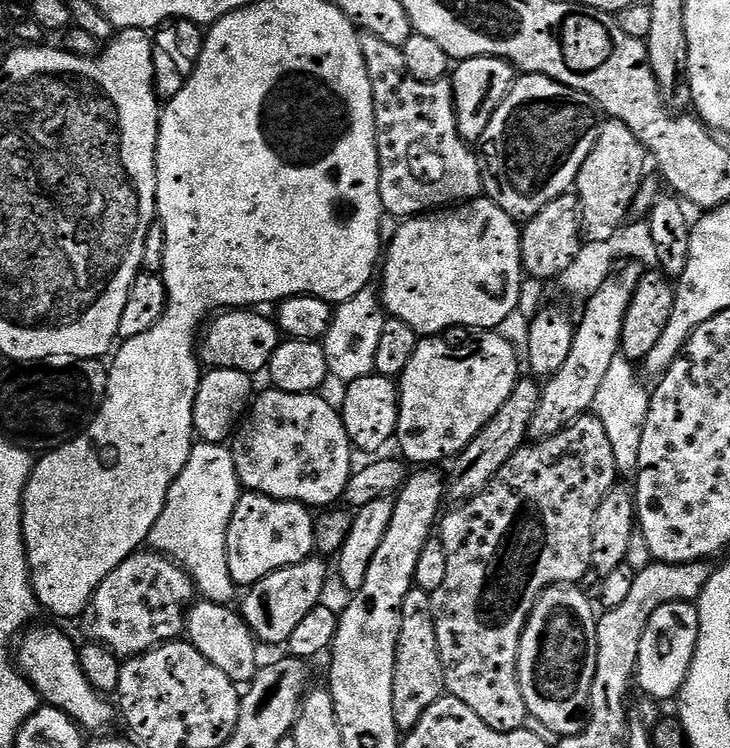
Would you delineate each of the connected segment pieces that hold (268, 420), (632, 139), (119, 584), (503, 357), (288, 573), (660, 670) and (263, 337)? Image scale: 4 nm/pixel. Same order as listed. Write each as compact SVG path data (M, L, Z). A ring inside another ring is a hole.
M267 391L262 394L260 392L252 400L247 415L230 440L234 466L241 485L247 491L261 492L270 498L298 502L309 510L324 510L343 501L344 491L354 471L354 449L346 434L339 407L323 400L323 395L320 394Z
M605 119L600 125L598 142L590 150L590 158L582 162L574 191L580 197L580 227L587 242L606 242L619 233L632 212L632 203L643 186L650 153L638 142L634 130L620 120Z
M155 550L133 552L126 562L118 565L96 588L92 603L84 611L82 623L89 641L104 644L121 658L142 656L152 648L176 642L185 635L186 617L189 608L197 599L198 589L195 581L175 560L161 555Z
M484 330L469 344L447 344L440 336L421 339L410 366L398 378L400 413L394 440L409 465L451 461L502 410L502 402L522 378L522 360L516 357L515 346L500 334Z
M309 558L294 566L286 566L266 578L253 584L243 593L244 608L242 615L248 624L248 629L261 645L287 645L290 634L314 610L317 604L325 599L324 587L328 584L328 568L320 558ZM318 559L318 560L316 560Z
M676 601L654 611L646 630L640 635L640 649L636 663L635 683L648 696L656 700L668 700L679 697L684 687L690 662L698 642L698 610L695 603Z
M225 310L219 313L207 325L199 341L198 355L201 361L212 368L229 368L251 374L263 373L270 358L274 358L274 350L278 350L282 342L282 333L277 328L275 319L268 317L267 320L266 317L259 316L260 314L256 310Z

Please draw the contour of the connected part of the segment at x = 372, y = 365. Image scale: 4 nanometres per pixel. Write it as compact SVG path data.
M375 287L363 288L354 298L335 305L332 313L330 330L322 341L328 374L333 381L347 382L366 378L376 371L376 359L378 358L378 342L382 339L382 328L386 319L384 301Z

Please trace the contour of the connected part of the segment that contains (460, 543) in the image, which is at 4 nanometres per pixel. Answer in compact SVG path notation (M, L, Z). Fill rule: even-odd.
M585 414L579 416L569 428L563 428L558 434L554 434L545 440L525 443L524 447L519 448L494 474L490 486L482 490L474 498L463 501L452 513L445 515L438 524L438 538L446 546L448 561L446 562L446 582L438 586L436 592L431 593L432 598L432 617L436 619L436 637L438 638L438 654L442 662L444 671L444 686L447 695L458 698L486 722L499 732L519 732L529 723L530 717L526 698L522 698L522 686L518 678L518 650L520 649L520 639L524 633L525 626L528 625L528 617L532 615L532 607L543 592L553 586L576 586L581 582L584 575L592 572L592 551L594 550L594 522L598 518L598 508L602 502L612 493L613 488L618 484L618 469L616 467L613 447L610 444L609 435L603 422L596 415Z

